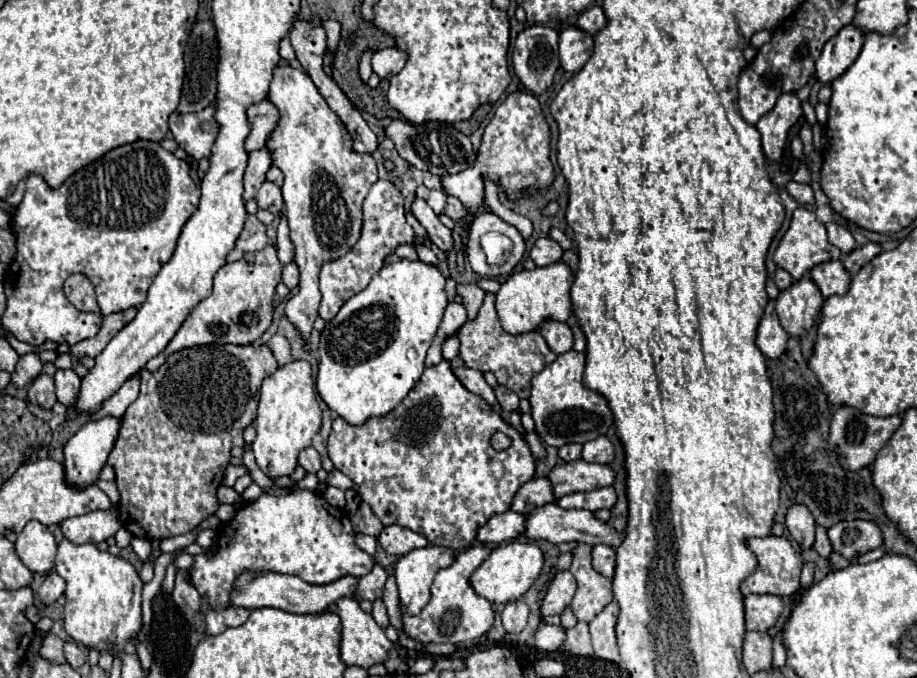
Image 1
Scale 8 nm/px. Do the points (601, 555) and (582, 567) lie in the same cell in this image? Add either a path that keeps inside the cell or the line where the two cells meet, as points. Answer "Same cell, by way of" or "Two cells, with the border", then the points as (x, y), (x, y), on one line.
Two cells, with the border (592, 546), (592, 567), (598, 573), (600, 573), (600, 575), (604, 575), (604, 577), (607, 577), (608, 579), (612, 580)

